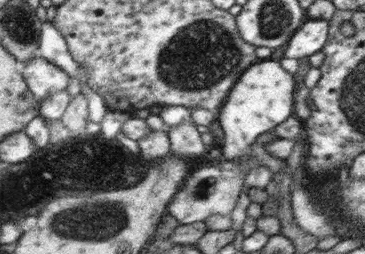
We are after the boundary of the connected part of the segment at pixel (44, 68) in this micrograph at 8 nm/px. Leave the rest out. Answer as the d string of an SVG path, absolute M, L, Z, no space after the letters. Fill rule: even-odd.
M40 56L21 64L21 68L30 90L40 102L66 90L70 84L70 75L65 70Z

